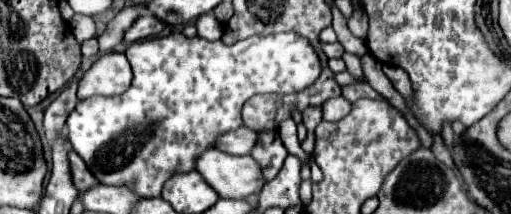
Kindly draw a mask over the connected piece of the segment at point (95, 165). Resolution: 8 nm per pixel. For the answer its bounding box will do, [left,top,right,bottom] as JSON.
[67,32,321,198]

